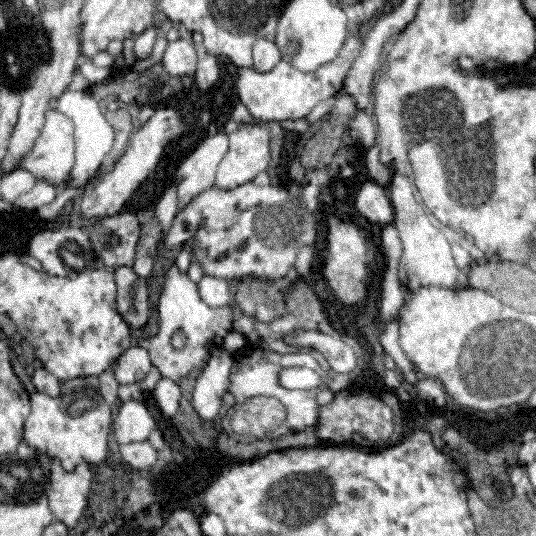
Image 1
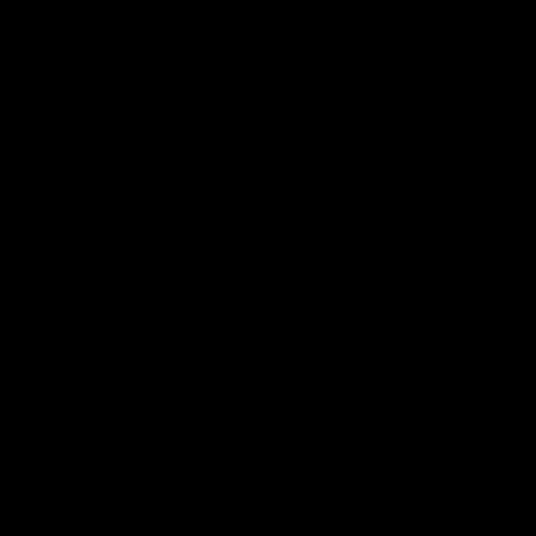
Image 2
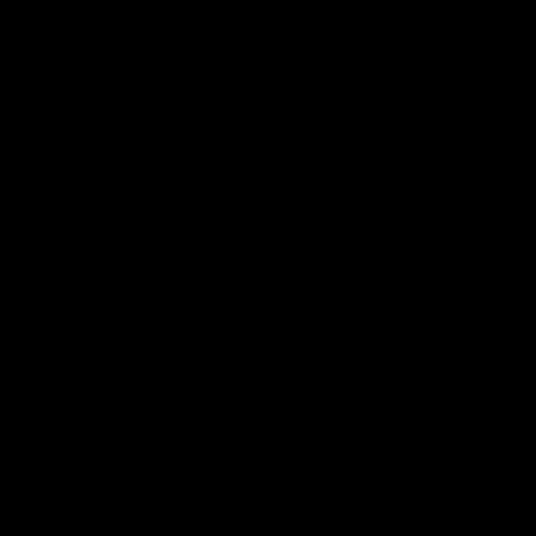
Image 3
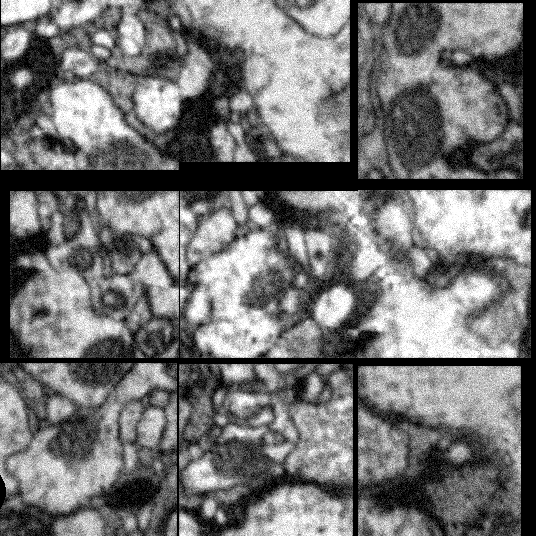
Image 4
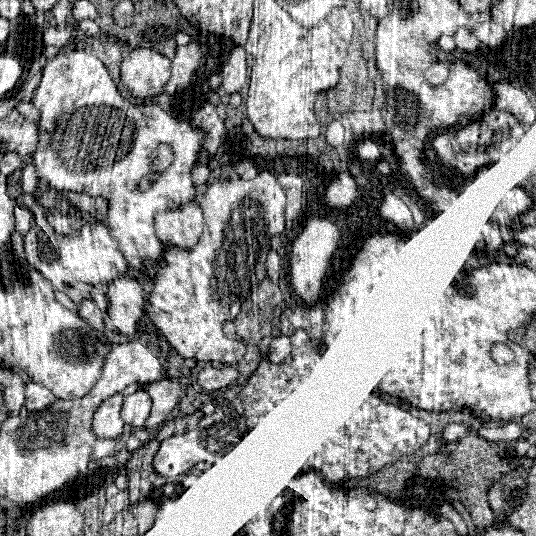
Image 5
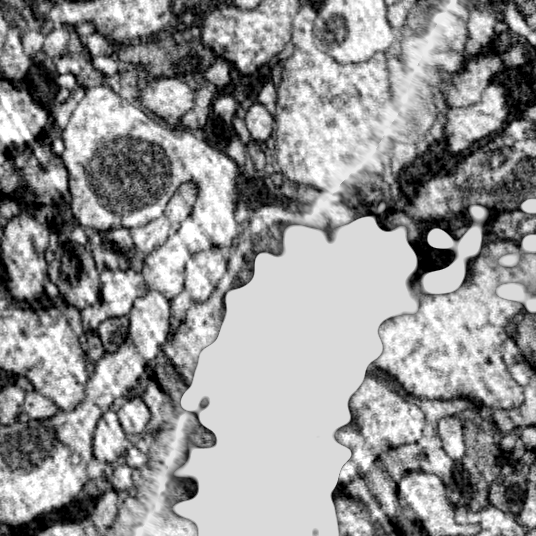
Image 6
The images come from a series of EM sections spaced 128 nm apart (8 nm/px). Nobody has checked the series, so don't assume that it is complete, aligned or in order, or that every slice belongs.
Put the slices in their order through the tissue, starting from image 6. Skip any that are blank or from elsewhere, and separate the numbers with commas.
6, 5, 4, 1

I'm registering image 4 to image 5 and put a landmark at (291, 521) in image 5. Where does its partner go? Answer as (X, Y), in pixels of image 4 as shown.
(267, 513)

